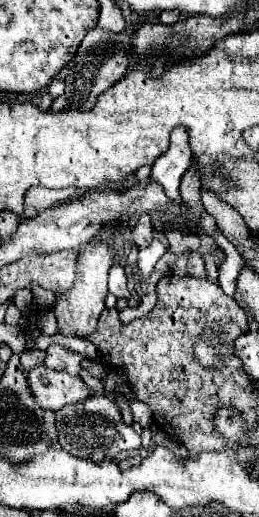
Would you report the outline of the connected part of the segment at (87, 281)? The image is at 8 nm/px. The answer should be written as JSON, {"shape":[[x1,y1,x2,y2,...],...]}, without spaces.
{"shape":[[89,243,79,253,79,281,67,291,57,293,55,301,55,315,57,315,57,327,59,333,65,337,89,337,97,321,101,317,101,311,105,309,105,297,107,297,107,271,113,265,115,251,103,243]]}

